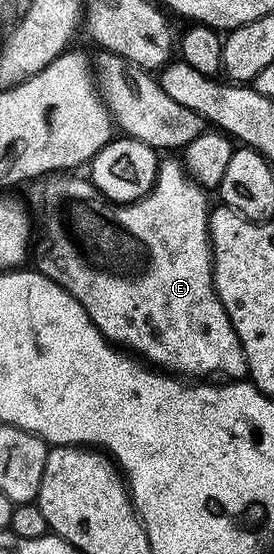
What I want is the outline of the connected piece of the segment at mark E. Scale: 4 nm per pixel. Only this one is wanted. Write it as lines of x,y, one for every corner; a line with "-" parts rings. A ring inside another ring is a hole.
168,155
168,157
159,162
158,168
156,170
156,184
152,186
150,192
147,193
146,196
140,197
137,201
130,201
127,204
117,203
115,201
109,201
107,197
103,197
100,193
96,192
96,186
92,184
91,180
85,179
84,181
80,177
71,177
74,176
71,172
61,171
61,172
53,172
51,175
42,176
37,180
31,182
30,188
32,188
32,209
30,205
30,213
34,218
34,257
36,253
36,265
35,268
39,270
39,272
43,273
44,276
49,277
51,281
54,283
58,283
61,285
68,294
74,299
78,299
78,303
84,308
86,311
86,315
90,315
90,319
93,323
98,327
98,331
102,331
102,335
107,337
109,341
115,343
120,347
127,347
133,354
139,355
147,364
161,370
167,371
172,375
183,375
188,379
208,379
211,373
225,373
223,376
228,379
244,379
248,377
248,364
246,363
246,355
242,351
242,343
238,339
238,335
234,331
234,327
230,323
230,319
226,315
226,307
222,307
222,303
220,302
220,296
216,294
216,285
212,281
212,243
208,239
208,215
210,212
210,204
208,205
208,197
209,194
206,192
204,188
201,187
197,181
193,179
193,177
188,176
187,169
184,168
183,164
179,160
176,161
174,156

